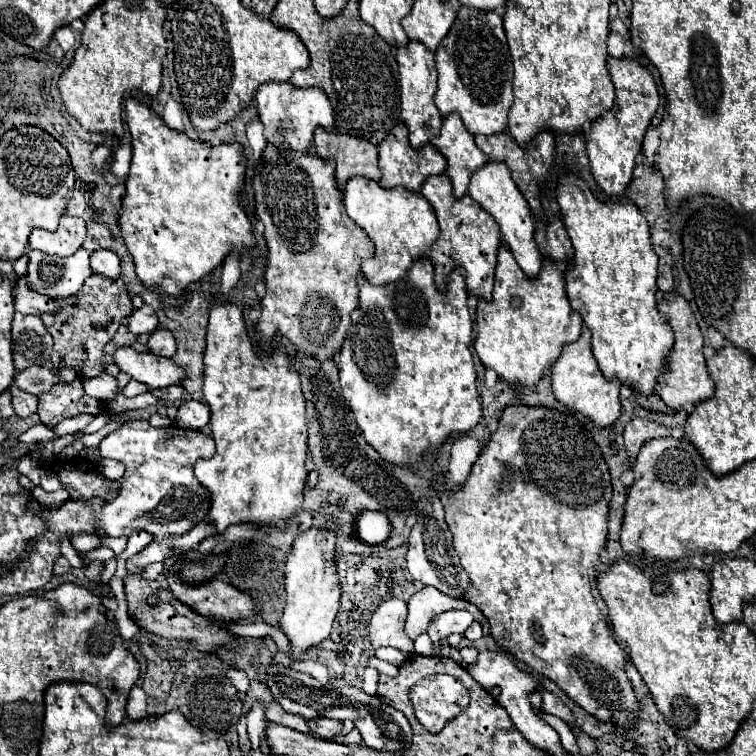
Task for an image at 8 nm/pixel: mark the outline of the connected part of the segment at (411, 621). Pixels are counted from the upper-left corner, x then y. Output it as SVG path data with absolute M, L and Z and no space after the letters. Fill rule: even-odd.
M424 587L422 591L414 593L407 603L407 608L405 633L410 639L416 639L418 635L426 633L430 621L434 617L438 617L442 611L466 609L474 616L475 621L479 623L487 621L483 613L474 604L468 603L464 599L444 595L434 587Z

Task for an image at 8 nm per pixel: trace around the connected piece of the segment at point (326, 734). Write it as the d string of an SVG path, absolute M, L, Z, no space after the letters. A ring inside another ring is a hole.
M326 717L308 721L308 727L310 727L312 733L316 733L316 735L322 737L322 739L334 739L334 737L342 731L342 723L340 723L340 721L336 721L336 719L326 719Z

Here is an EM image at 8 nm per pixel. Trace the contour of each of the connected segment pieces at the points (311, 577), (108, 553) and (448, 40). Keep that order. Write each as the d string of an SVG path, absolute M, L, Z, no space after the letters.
M312 527L294 539L292 551L286 557L284 585L288 597L286 597L286 607L284 607L280 627L284 635L290 639L290 657L286 657L286 653L282 651L278 651L274 657L278 663L286 667L290 667L292 661L298 661L308 647L324 641L330 635L332 621L338 613L340 595L342 595L334 553L336 553L336 533L328 529Z
M98 547L98 549L94 549L94 551L88 551L88 553L78 553L80 555L80 559L82 561L100 561L100 563L104 563L104 561L108 561L108 559L114 559L114 553L112 553L112 549L108 549L108 547Z
M460 7L452 29L444 37L444 41L436 49L436 69L438 69L438 91L434 95L436 107L442 115L448 115L452 111L460 113L466 129L472 135L496 135L506 131L508 125L508 109L514 101L512 97L512 61L510 51L506 45L506 35L502 27L502 17L496 11L484 13L482 9L468 9Z

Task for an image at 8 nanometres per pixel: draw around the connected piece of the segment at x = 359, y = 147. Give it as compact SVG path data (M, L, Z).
M320 127L314 131L314 143L320 157L336 159L336 181L340 189L344 189L346 181L354 175L380 181L382 173L378 167L378 149L372 143Z

